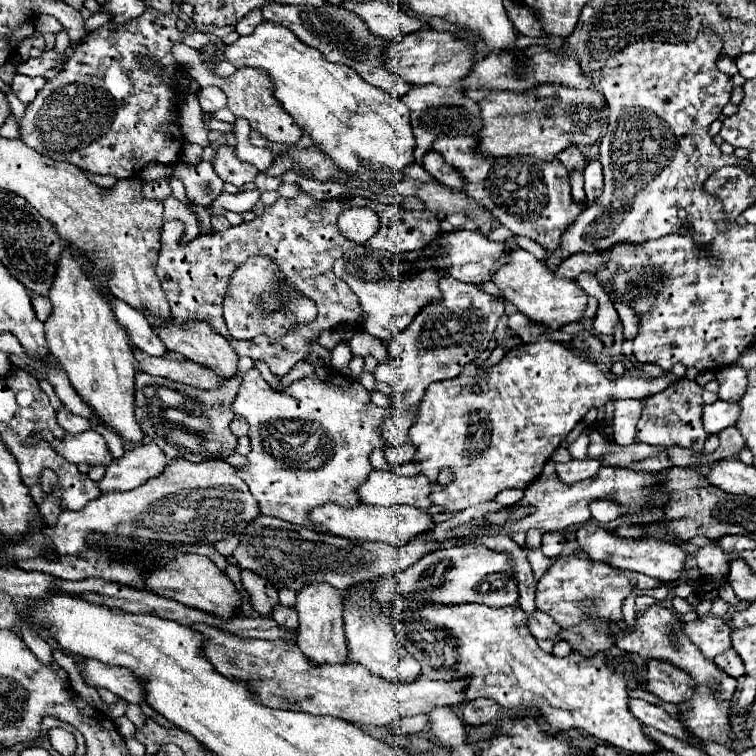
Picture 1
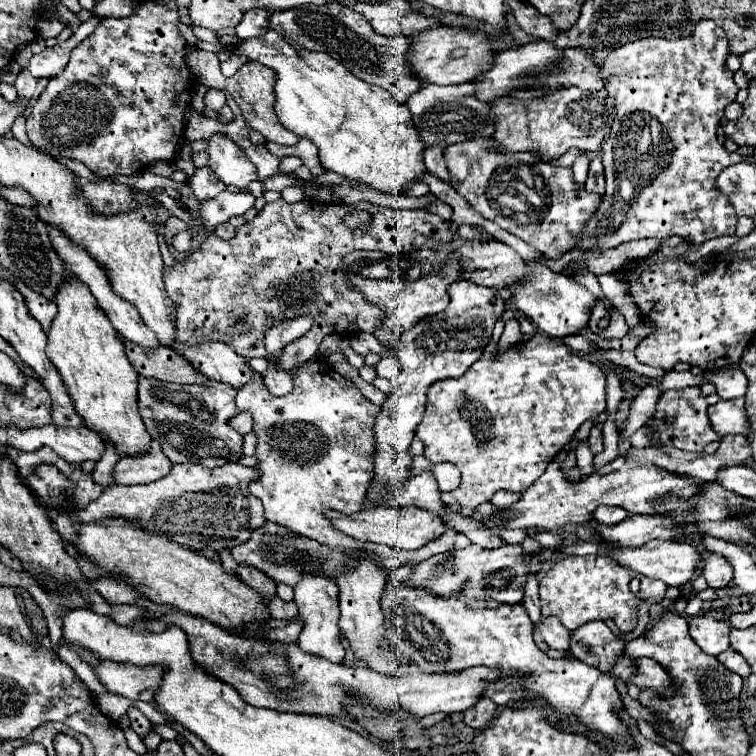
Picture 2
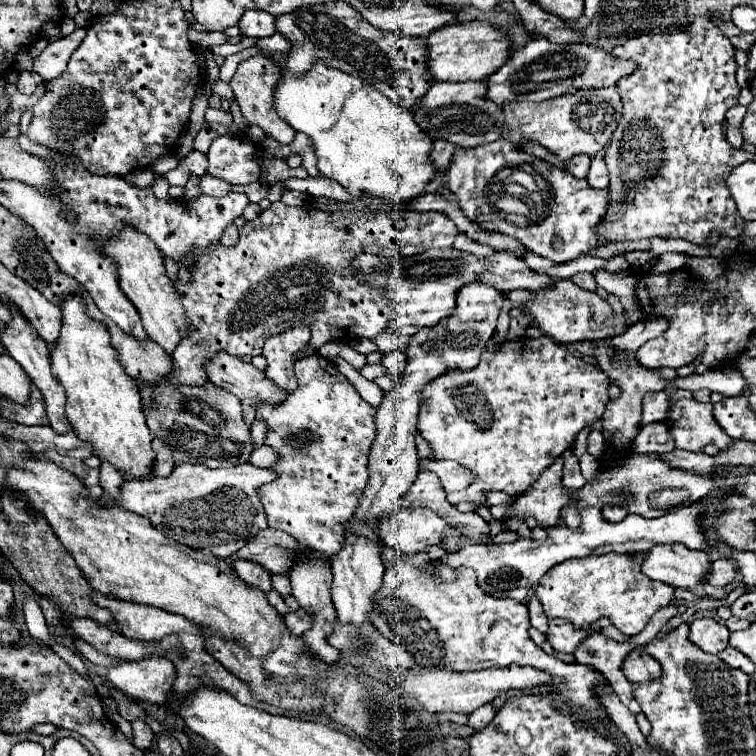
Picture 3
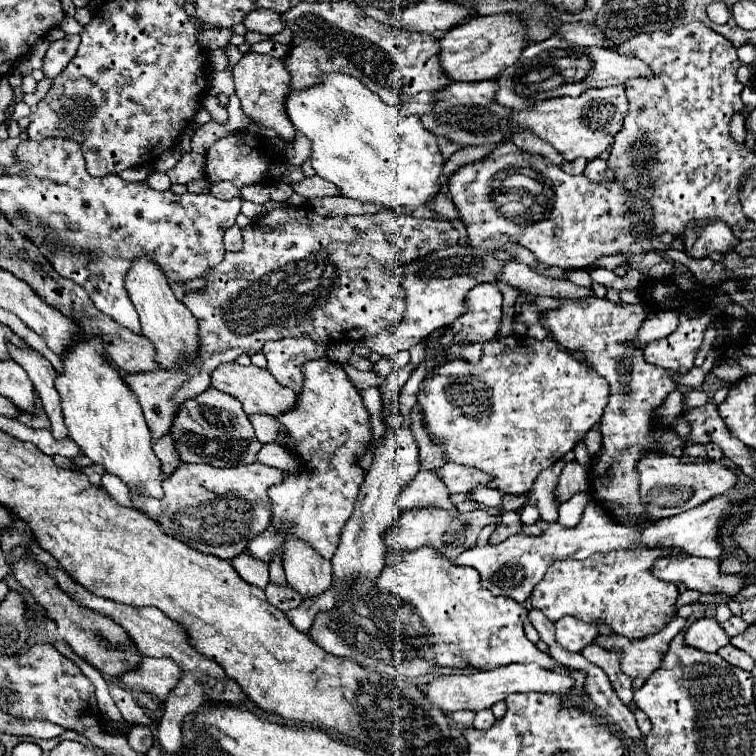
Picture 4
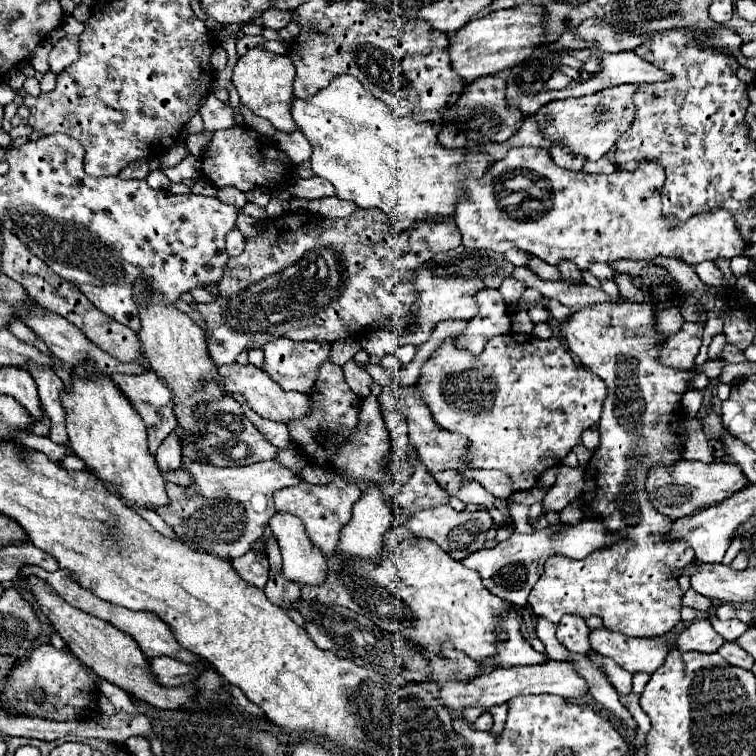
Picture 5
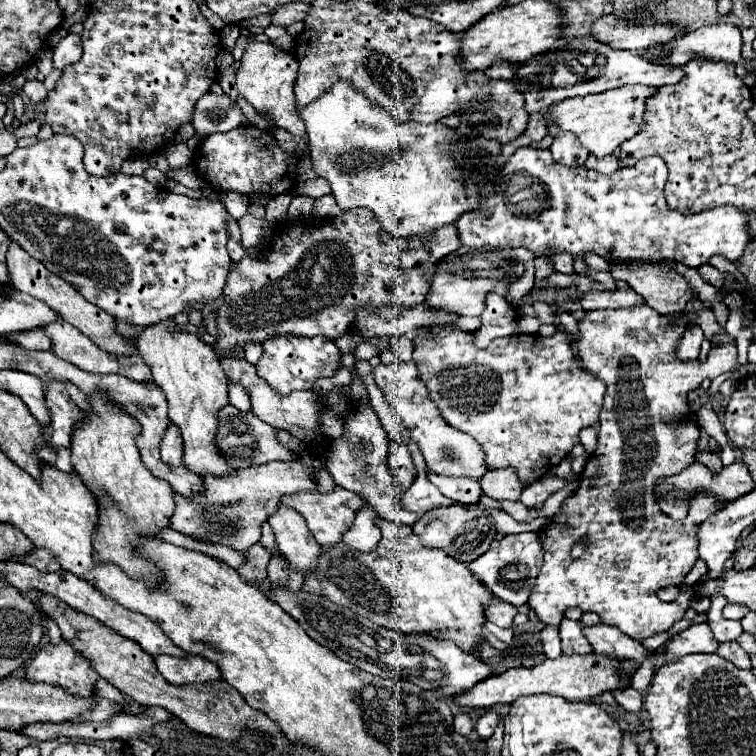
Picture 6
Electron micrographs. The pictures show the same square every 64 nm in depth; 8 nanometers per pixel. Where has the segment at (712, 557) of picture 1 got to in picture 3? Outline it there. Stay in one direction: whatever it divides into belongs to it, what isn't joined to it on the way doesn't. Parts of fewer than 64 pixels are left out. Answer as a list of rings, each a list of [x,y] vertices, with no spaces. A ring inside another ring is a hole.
[[[718,558],[710,564],[710,574],[708,574],[708,584],[714,588],[724,588],[726,584],[730,584],[736,576],[736,566],[732,560],[726,558]]]

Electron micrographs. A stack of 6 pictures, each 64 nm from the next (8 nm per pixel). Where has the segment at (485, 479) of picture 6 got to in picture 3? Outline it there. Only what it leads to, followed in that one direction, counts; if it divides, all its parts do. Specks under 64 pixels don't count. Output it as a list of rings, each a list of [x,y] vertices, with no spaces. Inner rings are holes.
[[[420,460],[420,470],[432,470],[438,474],[444,492],[456,492],[456,490],[464,490],[470,482],[472,482],[472,474],[462,468],[456,462],[446,462],[446,460]]]

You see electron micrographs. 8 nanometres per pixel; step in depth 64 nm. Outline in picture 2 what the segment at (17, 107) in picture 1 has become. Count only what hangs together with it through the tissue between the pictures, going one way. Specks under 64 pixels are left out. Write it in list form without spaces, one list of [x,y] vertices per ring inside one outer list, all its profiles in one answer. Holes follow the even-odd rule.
[[[20,115],[14,122],[11,131],[14,138],[20,140],[24,145],[31,146],[31,142],[28,140],[25,127],[25,118],[23,115]]]

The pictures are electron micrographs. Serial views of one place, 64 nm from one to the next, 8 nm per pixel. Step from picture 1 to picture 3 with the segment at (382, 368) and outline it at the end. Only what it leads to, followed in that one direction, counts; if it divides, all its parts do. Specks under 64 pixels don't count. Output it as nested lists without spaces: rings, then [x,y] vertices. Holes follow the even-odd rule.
[[[388,352],[388,354],[382,356],[382,362],[380,364],[386,368],[386,374],[390,378],[396,378],[406,368],[406,354],[404,352]]]

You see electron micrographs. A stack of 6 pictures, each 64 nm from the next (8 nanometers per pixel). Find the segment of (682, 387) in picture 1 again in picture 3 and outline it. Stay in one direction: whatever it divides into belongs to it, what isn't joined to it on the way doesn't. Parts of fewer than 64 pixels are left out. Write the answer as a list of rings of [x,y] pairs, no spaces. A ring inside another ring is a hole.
[[[688,390],[670,392],[670,410],[664,426],[672,434],[676,448],[688,452],[702,452],[708,444],[726,448],[732,442],[714,420],[712,402],[698,402]]]

